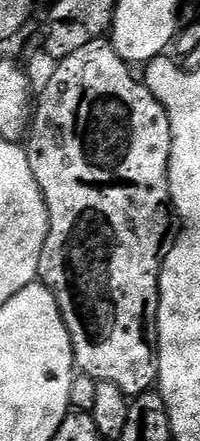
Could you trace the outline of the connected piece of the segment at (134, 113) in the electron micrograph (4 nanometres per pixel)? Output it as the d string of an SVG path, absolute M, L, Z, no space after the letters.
M103 41L86 44L70 56L55 63L56 71L48 78L44 91L39 91L38 101L34 106L32 125L26 139L26 149L30 160L30 172L38 180L38 188L44 197L48 209L48 238L42 248L40 257L39 281L50 288L56 295L62 320L70 332L72 351L79 373L90 376L96 382L109 382L122 388L129 399L136 399L141 394L151 391L160 377L160 360L156 345L158 344L158 308L160 307L160 273L164 267L164 256L174 241L174 211L172 193L168 183L168 161L172 159L172 119L164 106L150 93L139 77L132 75L133 67L118 56L110 44Z

